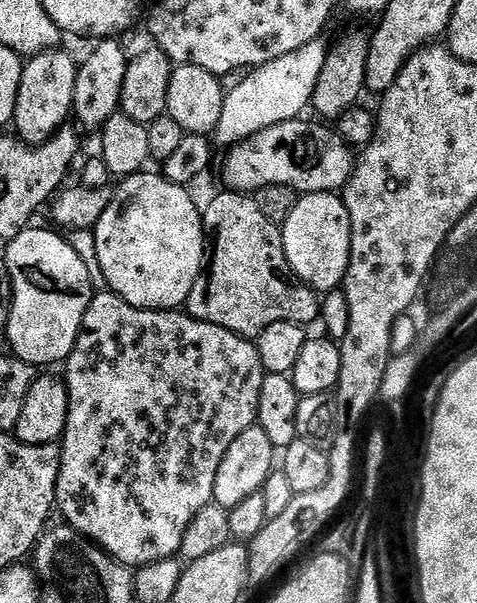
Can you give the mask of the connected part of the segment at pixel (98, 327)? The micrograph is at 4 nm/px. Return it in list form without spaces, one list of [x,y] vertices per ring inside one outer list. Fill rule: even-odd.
[[[111,292],[97,293],[93,297],[92,302],[88,305],[88,311],[84,313],[83,333],[76,339],[76,344],[72,348],[72,353],[66,359],[66,367],[68,366],[68,374],[66,373],[66,385],[68,387],[68,426],[64,429],[62,439],[62,449],[60,452],[60,471],[58,472],[58,480],[56,481],[56,506],[64,513],[64,518],[76,530],[81,530],[88,538],[93,538],[95,545],[101,550],[113,553],[118,556],[118,560],[124,560],[129,564],[160,564],[163,558],[172,558],[181,553],[181,546],[187,530],[190,528],[193,520],[198,516],[204,508],[213,501],[216,492],[216,481],[218,480],[218,468],[222,464],[222,460],[226,456],[226,452],[230,448],[230,444],[234,444],[238,440],[238,436],[242,436],[244,430],[251,426],[257,425],[258,404],[262,396],[262,384],[264,383],[265,368],[260,359],[260,348],[255,341],[247,338],[240,338],[234,332],[230,332],[221,326],[215,326],[213,322],[200,322],[197,318],[189,318],[187,313],[177,312],[176,310],[142,310],[136,306],[126,304],[124,300],[117,297]]]

